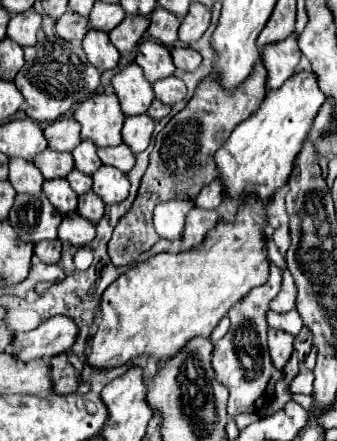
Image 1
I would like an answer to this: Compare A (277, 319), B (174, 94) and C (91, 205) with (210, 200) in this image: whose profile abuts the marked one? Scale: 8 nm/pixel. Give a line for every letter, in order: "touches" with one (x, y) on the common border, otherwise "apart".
A: apart
B: apart
C: apart

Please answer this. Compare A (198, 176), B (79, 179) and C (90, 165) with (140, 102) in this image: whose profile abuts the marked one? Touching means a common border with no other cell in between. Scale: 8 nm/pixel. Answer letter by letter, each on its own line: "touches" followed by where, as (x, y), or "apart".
A: apart
B: apart
C: apart

